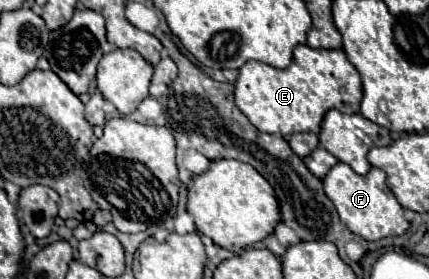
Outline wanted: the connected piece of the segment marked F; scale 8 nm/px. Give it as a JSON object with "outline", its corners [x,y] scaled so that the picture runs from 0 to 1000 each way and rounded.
{"outline":[[[788,581],[779,602],[769,602],[751,652],[760,703],[774,717],[793,789],[816,817],[816,832],[853,860],[886,860],[900,846],[932,846],[951,824],[956,803],[942,781],[942,746],[900,667],[900,624],[886,602],[862,602],[853,631],[839,631],[811,588]]]}

